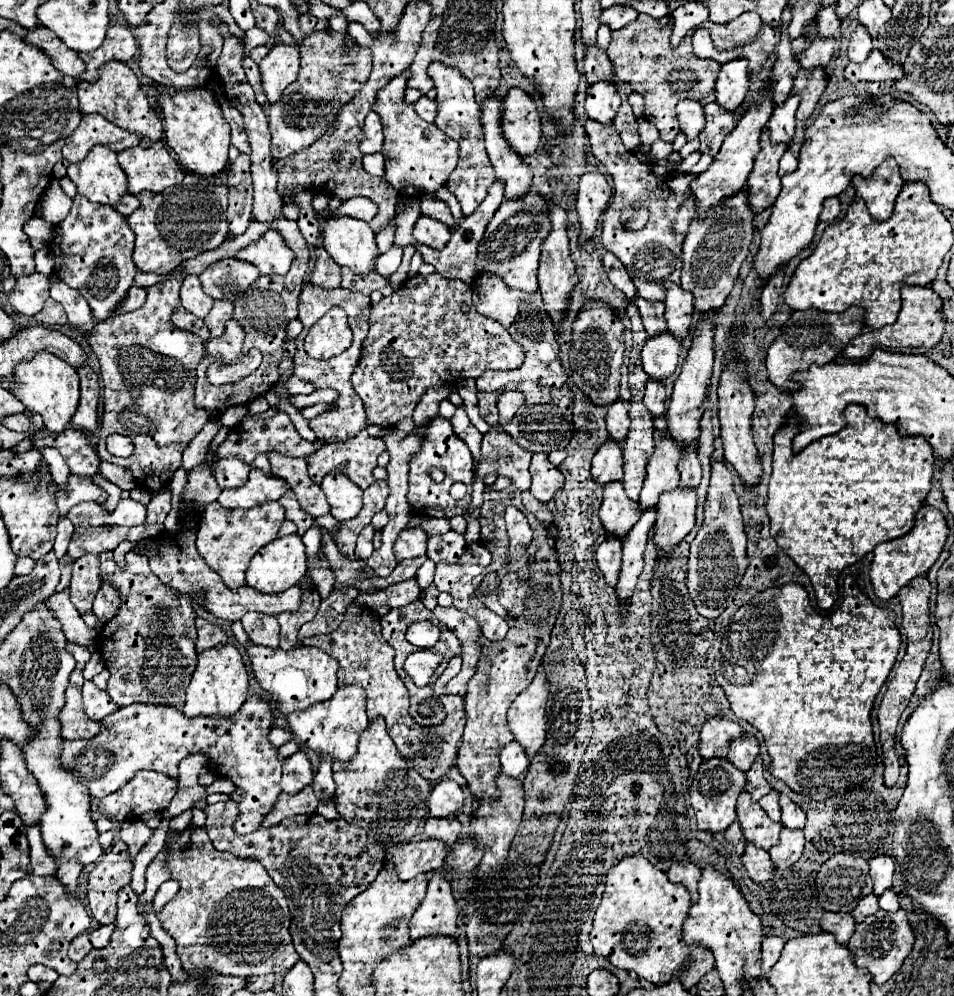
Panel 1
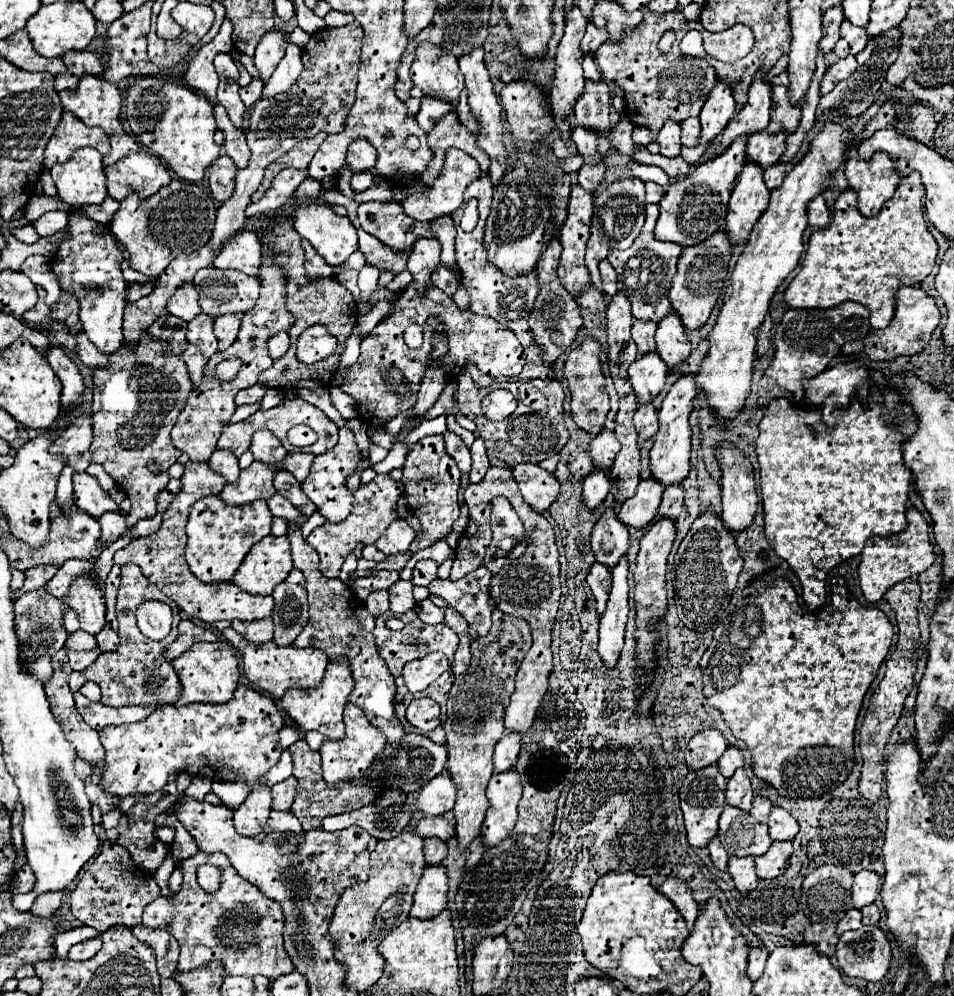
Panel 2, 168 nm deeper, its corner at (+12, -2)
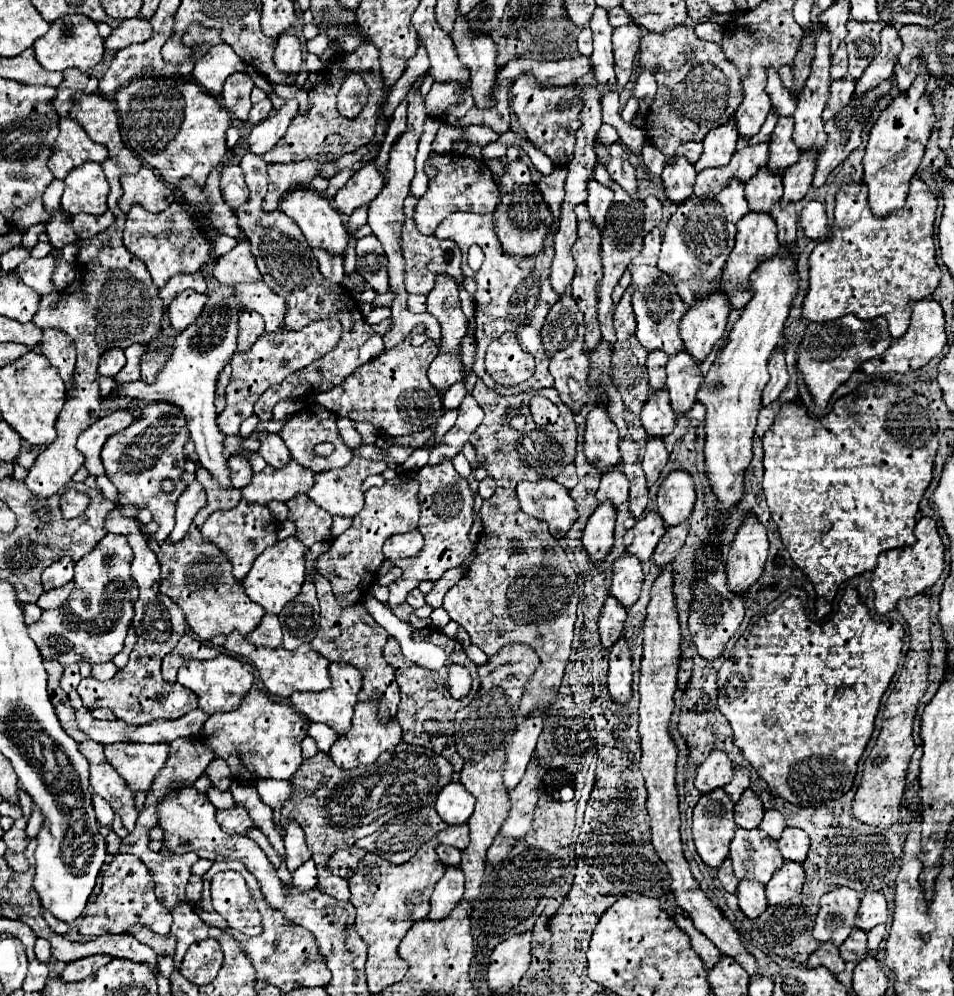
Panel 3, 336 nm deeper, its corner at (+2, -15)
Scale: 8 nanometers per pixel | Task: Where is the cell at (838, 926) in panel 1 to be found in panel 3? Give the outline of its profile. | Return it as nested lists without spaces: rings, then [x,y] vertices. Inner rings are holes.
[[[822,943],[808,959],[808,967],[814,969],[818,965],[824,965],[830,973],[838,975],[840,971],[844,971],[844,959],[840,957],[840,951],[834,943]]]

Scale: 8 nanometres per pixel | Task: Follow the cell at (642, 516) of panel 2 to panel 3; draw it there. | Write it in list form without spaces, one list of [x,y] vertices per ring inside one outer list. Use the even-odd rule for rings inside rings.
[[[646,511],[644,519],[636,521],[636,525],[626,531],[624,545],[630,555],[636,555],[642,563],[648,561],[654,553],[656,543],[666,533],[666,525],[662,523],[662,517],[656,511]]]

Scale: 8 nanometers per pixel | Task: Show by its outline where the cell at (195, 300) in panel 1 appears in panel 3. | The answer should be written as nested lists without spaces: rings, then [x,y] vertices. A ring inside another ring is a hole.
[[[182,291],[168,309],[168,317],[174,329],[184,331],[186,327],[190,327],[190,323],[194,323],[198,319],[198,315],[202,313],[202,307],[206,305],[208,295],[198,295],[198,291]]]

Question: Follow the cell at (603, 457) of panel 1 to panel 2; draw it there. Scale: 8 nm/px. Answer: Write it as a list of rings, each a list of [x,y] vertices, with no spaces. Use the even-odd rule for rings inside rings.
[[[594,470],[590,476],[586,476],[586,480],[582,482],[584,490],[582,490],[582,502],[586,506],[586,510],[594,512],[606,498],[608,490],[610,490],[610,482],[608,482],[608,474],[602,470]]]

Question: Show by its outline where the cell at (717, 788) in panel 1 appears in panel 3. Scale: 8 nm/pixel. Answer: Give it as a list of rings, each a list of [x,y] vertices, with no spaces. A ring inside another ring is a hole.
[[[724,789],[704,793],[694,807],[692,837],[702,861],[720,867],[728,857],[728,845],[734,837],[734,801]]]

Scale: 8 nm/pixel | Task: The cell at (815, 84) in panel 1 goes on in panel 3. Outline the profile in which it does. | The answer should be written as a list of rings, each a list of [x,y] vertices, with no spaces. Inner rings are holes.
[[[778,117],[776,129],[770,139],[770,161],[768,161],[768,167],[776,173],[782,173],[786,167],[794,165],[800,159],[802,151],[794,145],[792,127],[794,127],[792,117]]]

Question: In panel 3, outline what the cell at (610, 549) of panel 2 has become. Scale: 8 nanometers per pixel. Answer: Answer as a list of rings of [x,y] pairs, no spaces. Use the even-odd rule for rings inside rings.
[[[624,555],[614,559],[612,563],[612,587],[610,593],[624,605],[630,607],[640,597],[644,573],[640,559],[634,559],[634,555]]]

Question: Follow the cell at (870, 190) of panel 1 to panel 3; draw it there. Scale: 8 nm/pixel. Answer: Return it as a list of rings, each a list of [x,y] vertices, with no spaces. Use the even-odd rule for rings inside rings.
[[[922,65],[920,69],[922,71],[914,79],[908,93],[898,95],[894,103],[880,113],[880,119],[870,129],[870,139],[866,145],[866,155],[864,155],[862,165],[864,165],[864,185],[870,189],[868,199],[870,199],[870,209],[874,217],[886,217],[904,207],[906,197],[908,197],[910,179],[914,177],[922,161],[926,141],[934,127],[932,103],[924,95],[930,73],[926,65]]]

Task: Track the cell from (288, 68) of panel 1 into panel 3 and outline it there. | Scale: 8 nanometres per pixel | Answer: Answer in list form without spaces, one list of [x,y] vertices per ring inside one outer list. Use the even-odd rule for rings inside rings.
[[[282,33],[278,35],[278,45],[274,51],[274,65],[296,79],[300,67],[302,67],[302,43],[294,33]]]

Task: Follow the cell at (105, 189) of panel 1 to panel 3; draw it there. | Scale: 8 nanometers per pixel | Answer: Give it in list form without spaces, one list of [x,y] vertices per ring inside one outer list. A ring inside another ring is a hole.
[[[84,163],[68,173],[64,179],[66,189],[62,195],[62,209],[70,215],[90,213],[102,215],[108,211],[108,181],[98,163]]]

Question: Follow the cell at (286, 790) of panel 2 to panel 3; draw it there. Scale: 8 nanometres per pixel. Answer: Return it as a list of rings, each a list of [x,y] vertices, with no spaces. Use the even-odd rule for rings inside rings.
[[[288,823],[286,825],[284,847],[286,847],[286,865],[288,865],[290,871],[298,869],[304,861],[310,859],[310,851],[306,847],[304,831],[302,831],[302,827],[298,827],[298,823]]]

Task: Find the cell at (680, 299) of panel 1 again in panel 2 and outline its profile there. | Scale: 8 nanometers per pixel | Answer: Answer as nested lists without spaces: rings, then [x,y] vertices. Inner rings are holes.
[[[674,312],[668,314],[668,318],[664,318],[656,330],[656,350],[670,372],[678,372],[680,364],[690,354],[690,342],[686,338],[684,326]]]

